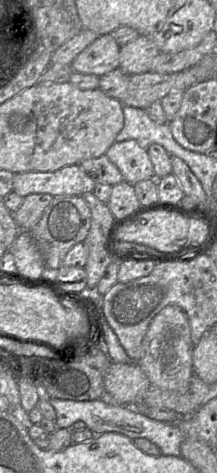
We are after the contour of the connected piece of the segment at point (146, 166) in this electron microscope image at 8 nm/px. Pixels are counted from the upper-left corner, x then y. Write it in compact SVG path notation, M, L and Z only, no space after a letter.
M134 139L114 142L107 150L106 156L128 183L134 185L139 181L155 179L154 167L147 150Z

